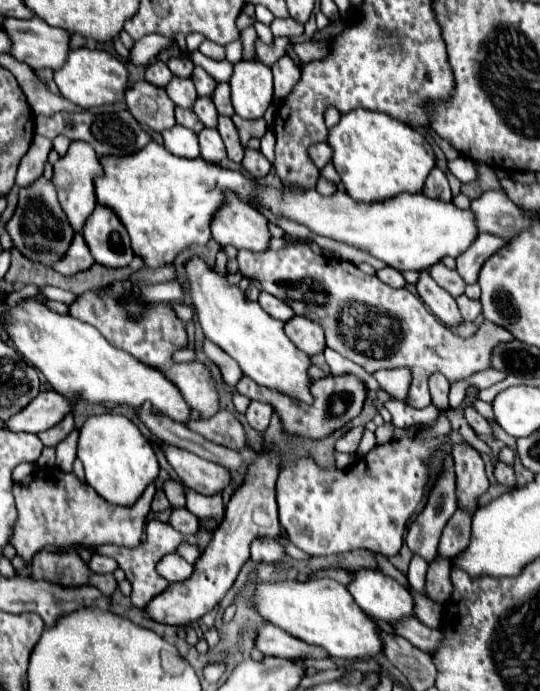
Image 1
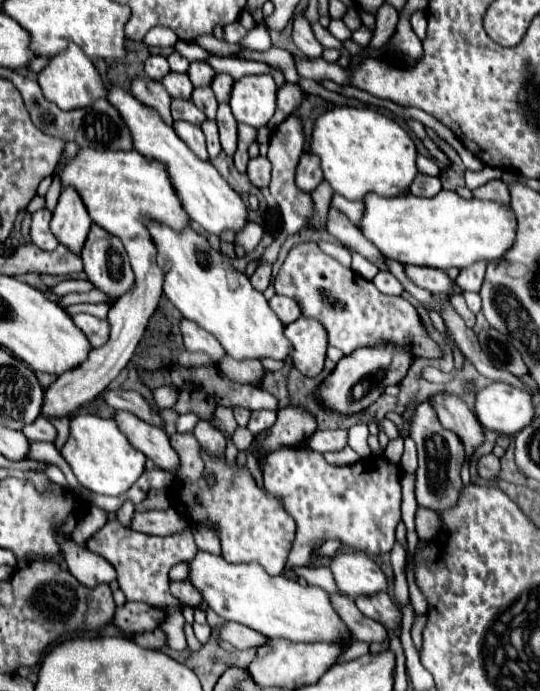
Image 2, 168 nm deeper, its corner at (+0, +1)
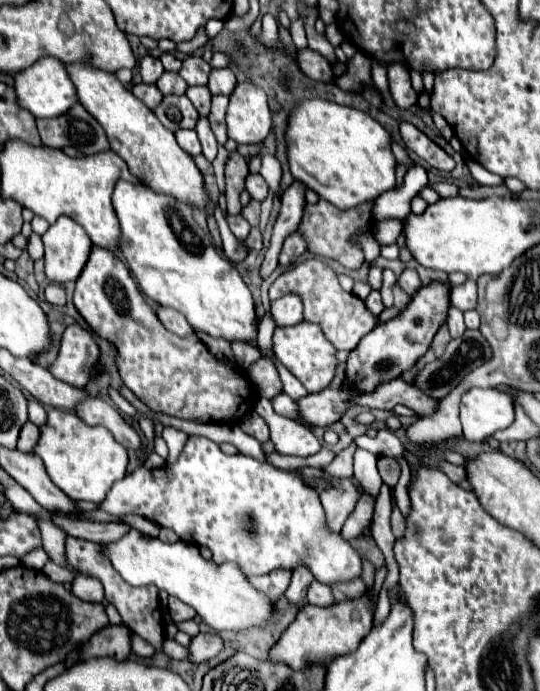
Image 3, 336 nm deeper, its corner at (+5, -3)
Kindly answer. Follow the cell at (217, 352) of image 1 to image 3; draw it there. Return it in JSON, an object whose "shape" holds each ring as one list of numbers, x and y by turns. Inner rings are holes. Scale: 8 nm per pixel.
{"shape":[[159,307,159,309,157,309,157,317,159,317,159,321,161,321,169,331,173,331,173,333,177,333,177,335,181,335,181,337,195,333,193,327,187,323,187,319,185,319,181,313,173,311,173,309]]}

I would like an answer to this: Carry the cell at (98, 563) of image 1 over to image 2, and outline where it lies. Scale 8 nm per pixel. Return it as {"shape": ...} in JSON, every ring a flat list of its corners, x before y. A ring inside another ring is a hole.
{"shape":[[62,541,60,545,70,573,86,587,110,583,116,579,114,567,110,567,110,563,106,563,106,559,102,559,100,555,94,555,88,549,78,547,74,541]]}

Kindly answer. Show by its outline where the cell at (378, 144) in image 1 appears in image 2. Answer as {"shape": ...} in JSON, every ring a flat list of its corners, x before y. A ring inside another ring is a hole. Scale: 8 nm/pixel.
{"shape":[[334,107,316,119,310,153,320,157,324,179,350,201,362,201,368,191,396,197,410,189,418,175,418,151,410,135,390,117,372,109]]}

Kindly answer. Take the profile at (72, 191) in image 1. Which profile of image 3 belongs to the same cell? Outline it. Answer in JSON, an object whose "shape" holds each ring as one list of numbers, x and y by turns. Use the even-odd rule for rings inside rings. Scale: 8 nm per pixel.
{"shape":[[59,217,43,235,45,275,55,283,69,283,81,275,93,247,89,235,69,217]]}

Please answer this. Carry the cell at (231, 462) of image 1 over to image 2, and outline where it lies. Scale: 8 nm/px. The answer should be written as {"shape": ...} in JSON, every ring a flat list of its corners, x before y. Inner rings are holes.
{"shape":[[122,389,106,391,104,401,118,411,128,411,138,419,144,419,146,423,164,429,164,419,160,417,160,413,138,391,122,391]]}

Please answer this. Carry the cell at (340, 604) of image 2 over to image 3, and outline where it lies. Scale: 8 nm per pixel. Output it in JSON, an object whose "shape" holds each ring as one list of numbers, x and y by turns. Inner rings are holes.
{"shape":[[313,581,309,585,307,599,309,599,311,605,319,605,319,607,327,607,327,605,335,603,335,599,331,595,331,589,327,585,323,585,323,583,317,583,317,581]]}

